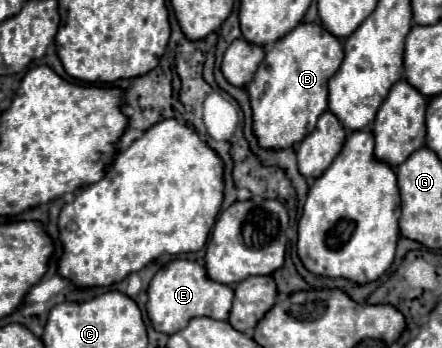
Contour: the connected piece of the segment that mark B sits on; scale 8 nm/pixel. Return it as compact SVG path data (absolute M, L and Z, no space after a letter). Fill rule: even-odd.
M298 24L268 48L254 80L246 86L252 106L252 132L262 148L294 148L312 132L316 118L328 108L328 80L344 58L340 44L320 24Z

